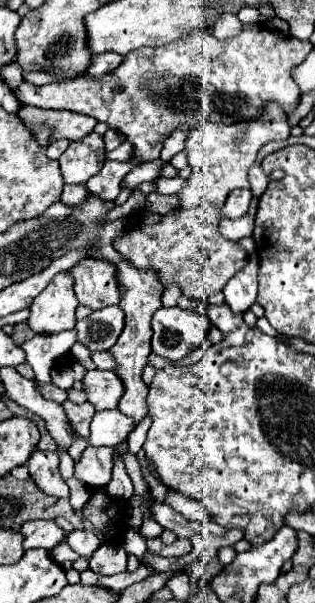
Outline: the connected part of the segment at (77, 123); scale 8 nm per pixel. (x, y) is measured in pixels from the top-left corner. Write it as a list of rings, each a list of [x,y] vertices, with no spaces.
[[[21,102],[17,116],[23,122],[23,126],[31,130],[31,134],[41,146],[49,146],[57,140],[77,142],[87,134],[91,134],[99,122],[97,118],[85,114],[67,112],[67,110],[45,110],[25,102]]]

